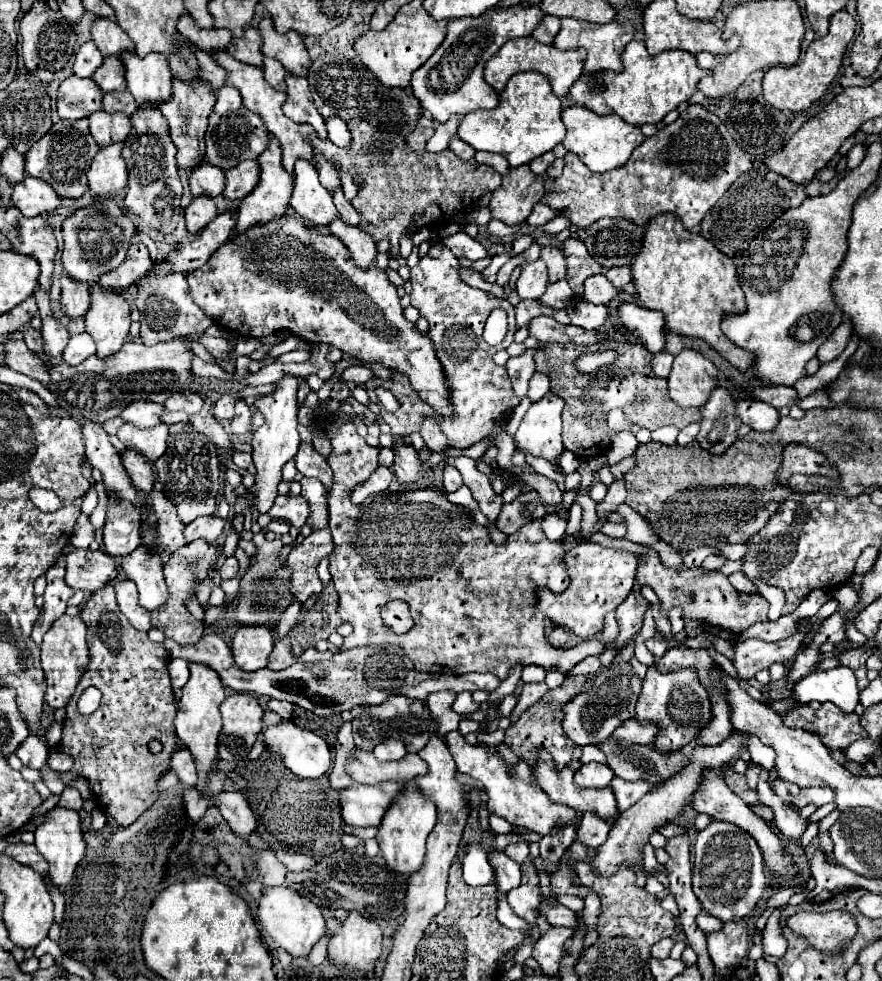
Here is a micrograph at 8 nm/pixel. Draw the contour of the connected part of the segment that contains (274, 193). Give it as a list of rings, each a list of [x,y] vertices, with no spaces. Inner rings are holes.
[[[269,137],[269,147],[263,151],[263,155],[257,157],[257,163],[261,169],[261,179],[259,179],[257,187],[251,191],[251,195],[247,195],[247,199],[243,199],[243,203],[237,209],[239,221],[237,221],[235,233],[245,231],[247,227],[251,227],[259,221],[267,221],[267,219],[275,219],[279,215],[285,215],[285,211],[289,207],[289,199],[291,199],[291,191],[293,191],[293,175],[283,169],[281,147],[275,137]]]

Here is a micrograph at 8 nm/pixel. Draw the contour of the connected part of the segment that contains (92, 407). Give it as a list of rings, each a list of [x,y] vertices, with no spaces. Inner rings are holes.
[[[173,339],[167,343],[157,343],[147,347],[143,343],[125,343],[121,351],[111,357],[99,359],[91,355],[79,365],[51,363],[49,373],[49,391],[55,393],[59,407],[67,409],[75,419],[91,419],[95,423],[105,423],[123,411],[123,407],[135,399],[163,403],[169,393],[185,391],[193,387],[193,375],[189,373],[193,353],[187,349],[185,339]],[[123,401],[123,405],[121,405]]]

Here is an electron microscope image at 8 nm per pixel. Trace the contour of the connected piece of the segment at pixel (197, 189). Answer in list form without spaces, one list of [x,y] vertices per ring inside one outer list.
[[[203,161],[191,169],[189,187],[195,197],[199,197],[199,195],[217,197],[217,195],[221,195],[223,187],[225,187],[225,173],[219,167]]]

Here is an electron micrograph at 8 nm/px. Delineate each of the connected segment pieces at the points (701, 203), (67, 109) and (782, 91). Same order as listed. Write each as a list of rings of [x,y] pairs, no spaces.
[[[689,105],[675,123],[657,131],[653,137],[647,137],[639,149],[635,149],[633,157],[625,167],[607,173],[593,173],[579,161],[577,155],[565,155],[563,175],[555,181],[545,181],[545,197],[543,203],[551,203],[551,209],[567,215],[573,225],[589,227],[601,217],[627,217],[639,225],[649,223],[657,215],[673,213],[677,215],[687,229],[693,229],[701,223],[703,215],[723,197],[723,193],[735,183],[735,179],[753,169],[753,157],[747,155],[735,139],[729,135],[727,127],[719,121],[717,115],[709,113],[701,105]]]
[[[71,75],[59,85],[57,113],[61,119],[77,121],[103,109],[101,99],[103,99],[103,91],[99,91],[93,79],[79,79]]]
[[[843,9],[843,11],[837,11],[833,17],[831,17],[831,25],[829,25],[829,33],[821,39],[815,39],[809,49],[807,49],[807,55],[803,61],[791,65],[791,67],[771,67],[765,77],[763,77],[763,97],[775,107],[775,109],[781,109],[781,111],[793,111],[793,113],[801,113],[805,109],[809,109],[825,91],[827,87],[831,85],[831,81],[835,79],[835,75],[839,73],[839,67],[843,63],[843,57],[845,57],[845,51],[847,51],[847,45],[851,43],[853,35],[855,35],[855,19]]]

